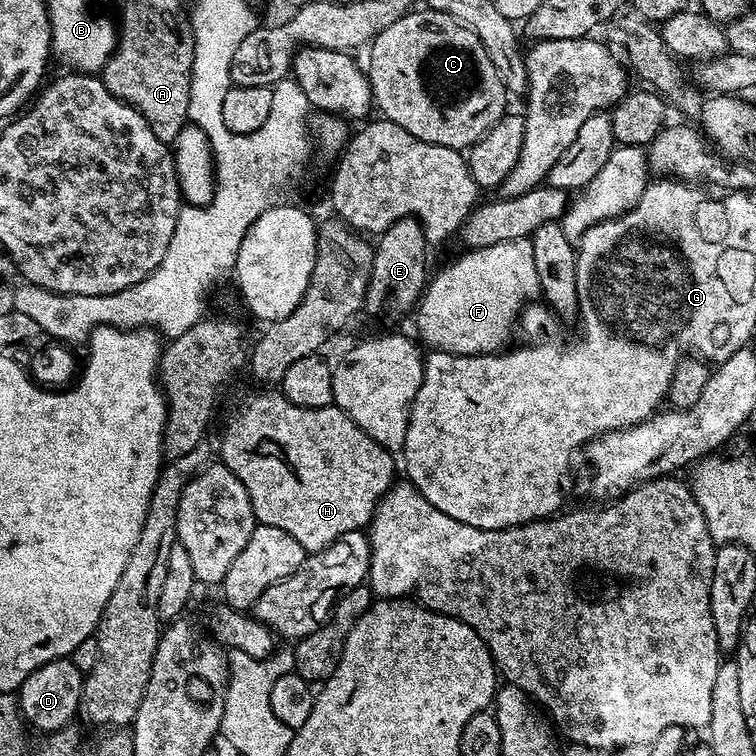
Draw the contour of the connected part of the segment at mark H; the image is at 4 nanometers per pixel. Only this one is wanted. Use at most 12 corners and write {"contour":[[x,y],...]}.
{"contour":[[246,397],[219,459],[308,554],[367,529],[393,453],[341,408]]}

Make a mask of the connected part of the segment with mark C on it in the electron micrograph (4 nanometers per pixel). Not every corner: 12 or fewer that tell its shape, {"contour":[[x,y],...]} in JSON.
{"contour":[[427,6],[370,45],[379,115],[467,150],[505,116],[478,34]]}

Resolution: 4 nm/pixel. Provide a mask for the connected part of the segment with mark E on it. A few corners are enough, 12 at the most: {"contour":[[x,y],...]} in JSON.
{"contour":[[407,216],[379,233],[363,311],[409,315],[430,245]]}

